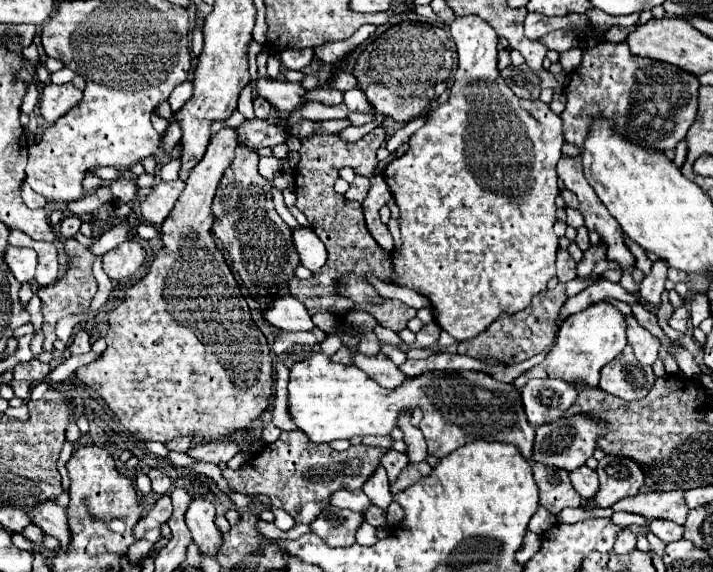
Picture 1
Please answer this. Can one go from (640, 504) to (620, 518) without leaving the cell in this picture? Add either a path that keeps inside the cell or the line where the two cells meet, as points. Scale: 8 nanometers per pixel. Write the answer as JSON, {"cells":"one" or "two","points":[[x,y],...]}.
{"cells":"two","points":[[615,512],[628,512],[631,514],[638,514],[641,515],[643,518],[649,520]]}

